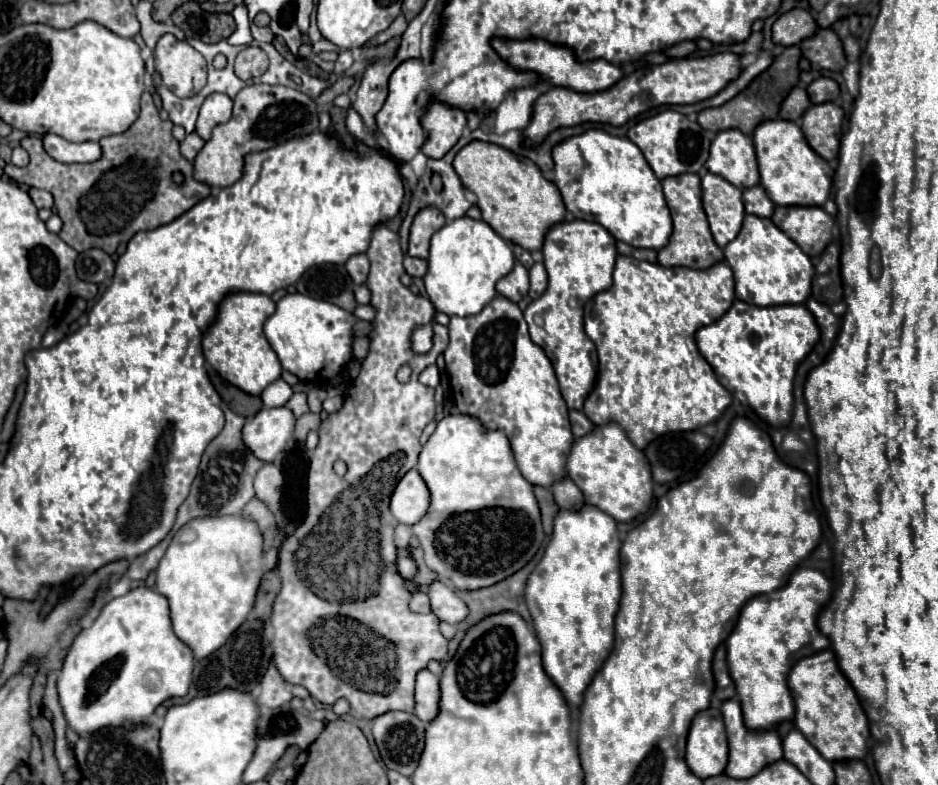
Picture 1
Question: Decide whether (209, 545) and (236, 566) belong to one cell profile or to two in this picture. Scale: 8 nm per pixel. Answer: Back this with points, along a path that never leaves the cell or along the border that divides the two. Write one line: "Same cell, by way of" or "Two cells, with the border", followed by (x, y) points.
Same cell, by way of (218, 563)

